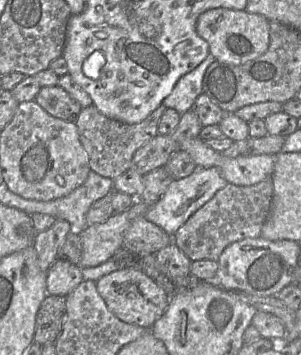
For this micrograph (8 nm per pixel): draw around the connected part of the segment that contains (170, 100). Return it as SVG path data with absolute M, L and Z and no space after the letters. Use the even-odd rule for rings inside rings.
M210 53L192 71L183 75L174 86L172 92L163 100L165 108L176 110L179 114L192 110L196 98L203 93L202 83L207 68L216 59Z

